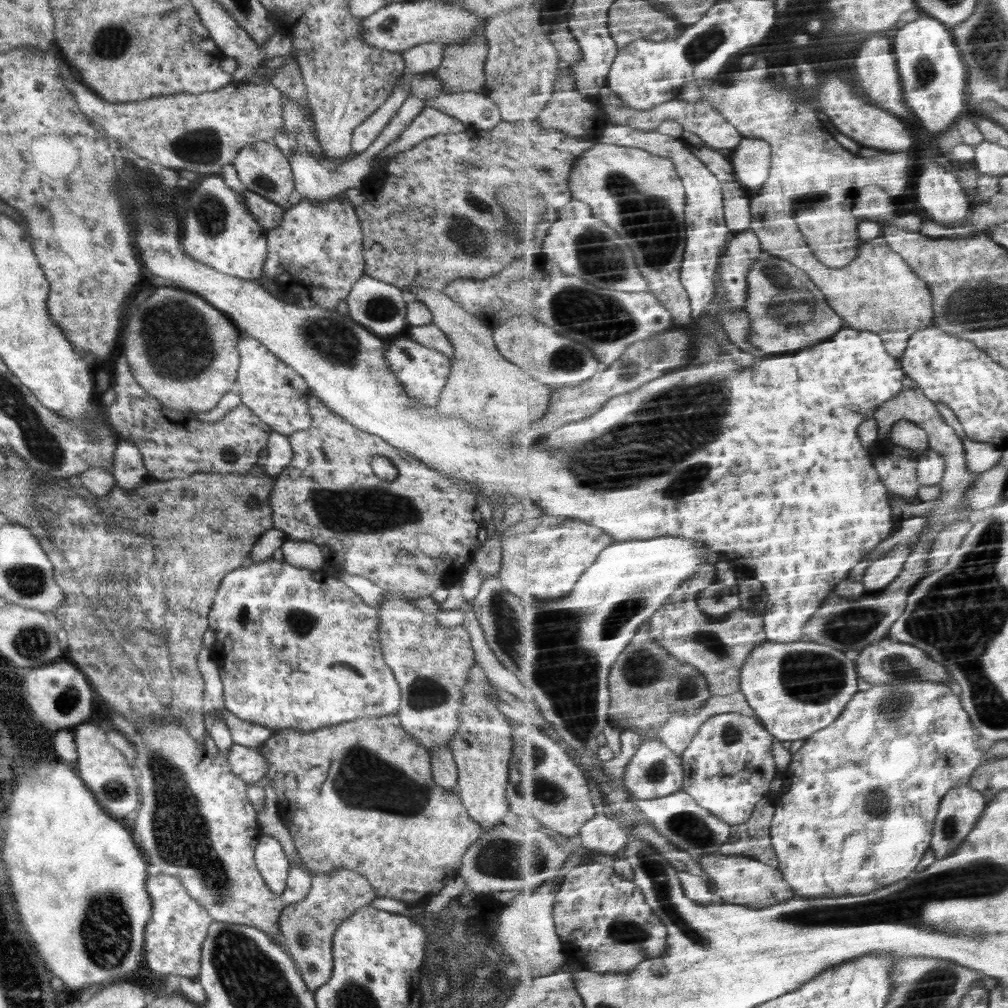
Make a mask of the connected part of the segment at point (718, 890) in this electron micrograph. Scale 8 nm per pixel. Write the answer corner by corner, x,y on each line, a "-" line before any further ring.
708,854
700,859
702,867
710,875
711,882
715,884
715,893
717,901
748,905
754,908
766,908
772,905
792,900
798,896
794,887
786,880
784,872
774,866
770,866
761,860
734,855

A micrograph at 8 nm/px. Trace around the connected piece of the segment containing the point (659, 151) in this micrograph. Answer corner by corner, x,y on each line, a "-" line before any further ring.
628,124
609,125
600,137
600,143
616,144
617,146
642,148
651,154
671,159
682,176
687,189
687,227
688,246
683,267
683,283
688,289
694,309
694,320
688,328
695,329
700,316
706,313
708,306
715,300
718,287
716,275
719,261
728,239
733,235
727,223
727,206
722,181
694,154
690,145
681,138
661,134
655,127
650,131
636,129

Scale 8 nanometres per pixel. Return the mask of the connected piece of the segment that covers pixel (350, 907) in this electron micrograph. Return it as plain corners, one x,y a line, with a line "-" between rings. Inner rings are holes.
340,868
330,874
314,872
311,888
304,900
284,907
278,920
280,944
294,960
309,991
315,991
330,980
333,969
332,940
340,923
359,908
372,903
376,897
364,876
348,868

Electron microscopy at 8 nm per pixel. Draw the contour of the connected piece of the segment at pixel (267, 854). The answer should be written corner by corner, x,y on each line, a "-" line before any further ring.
262,834
254,851
254,858
268,889
279,897
282,896
282,891
287,884
288,868
290,868
282,844
274,836

